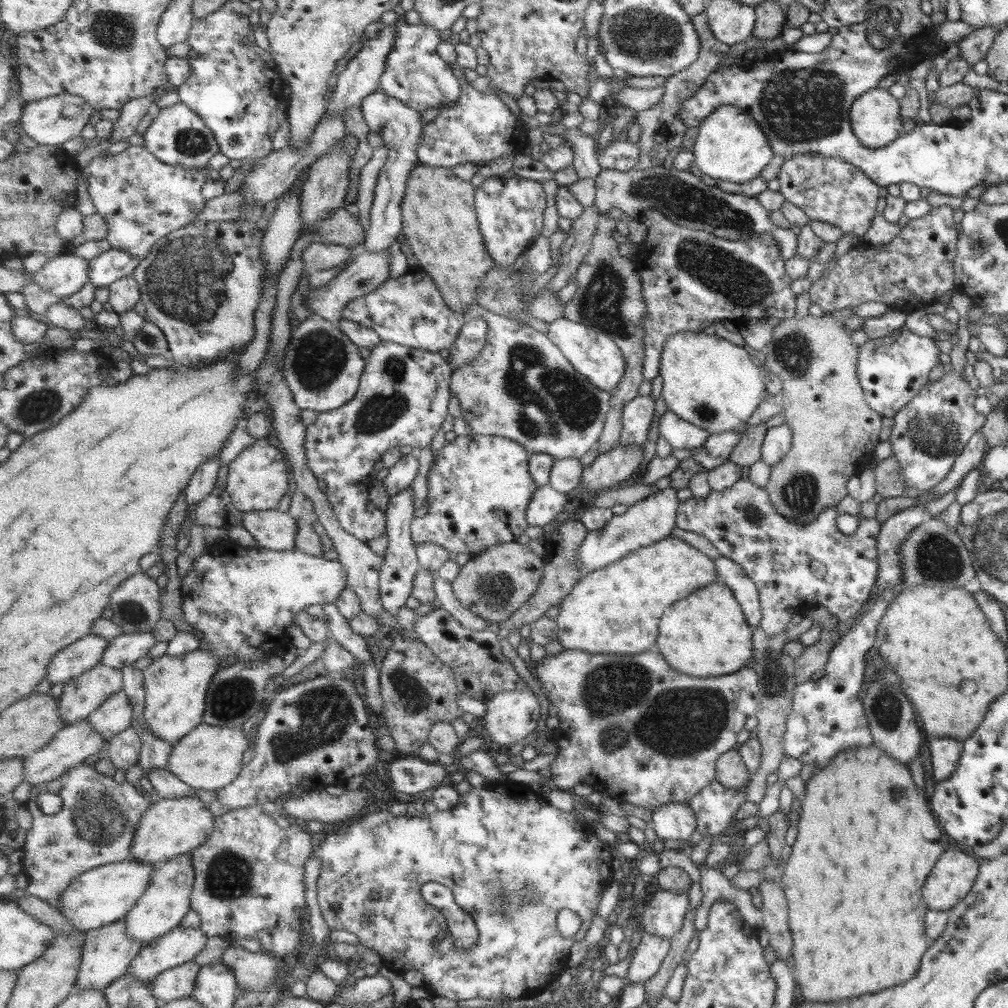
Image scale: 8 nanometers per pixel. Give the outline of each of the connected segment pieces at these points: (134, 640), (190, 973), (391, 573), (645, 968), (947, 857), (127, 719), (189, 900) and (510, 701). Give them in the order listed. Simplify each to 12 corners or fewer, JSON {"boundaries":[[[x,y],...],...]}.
{"boundaries":[[[124,632],[108,645],[102,663],[120,669],[148,656],[154,632]],[[190,961],[152,984],[163,1004],[192,997],[201,968]],[[414,490],[388,504],[391,544],[381,570],[388,615],[398,617],[423,567],[413,540]],[[644,932],[627,974],[645,984],[661,971],[670,940]],[[947,847],[922,896],[949,911],[972,891],[976,858]],[[125,690],[110,696],[92,726],[111,742],[129,730],[134,706]],[[194,851],[153,868],[125,919],[148,946],[193,912]],[[530,687],[504,691],[482,721],[494,749],[536,732],[544,714]]]}

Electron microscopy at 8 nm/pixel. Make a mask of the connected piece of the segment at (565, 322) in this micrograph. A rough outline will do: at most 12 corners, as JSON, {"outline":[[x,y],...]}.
{"outline":[[565,316],[550,338],[602,390],[626,376],[622,347]]}

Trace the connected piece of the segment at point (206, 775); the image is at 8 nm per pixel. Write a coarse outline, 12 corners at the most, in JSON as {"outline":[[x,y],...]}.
{"outline":[[204,722],[173,746],[168,769],[196,789],[238,780],[254,742]]}

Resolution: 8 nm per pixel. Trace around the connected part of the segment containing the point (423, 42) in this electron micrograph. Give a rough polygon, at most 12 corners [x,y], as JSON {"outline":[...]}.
{"outline":[[395,24],[381,89],[425,113],[463,88],[440,29]]}

